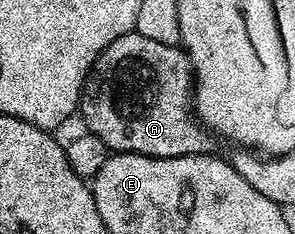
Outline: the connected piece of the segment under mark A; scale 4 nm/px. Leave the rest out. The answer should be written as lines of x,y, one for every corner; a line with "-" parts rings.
136,31
129,32
113,40
96,58
94,67
90,69
90,74
86,78
86,85
82,87
82,98
80,101
81,116
83,122
86,123
84,125
85,131
91,132
96,138
100,138
100,142
104,142
111,153
135,152
136,154
151,156
152,158
180,158
181,156
201,156
211,151
211,133
201,127
199,121
192,115
192,69
185,51
178,46
156,42
153,38
144,38
144,34

